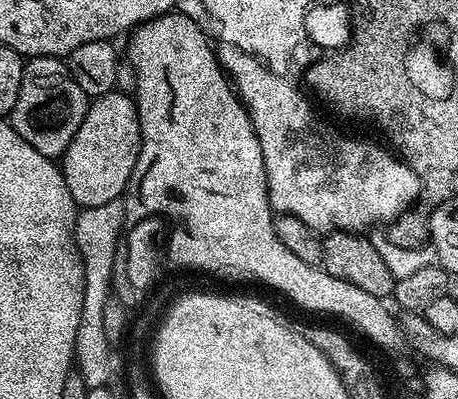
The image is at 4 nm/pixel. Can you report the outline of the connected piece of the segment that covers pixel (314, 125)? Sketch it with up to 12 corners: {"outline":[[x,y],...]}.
{"outline":[[253,53],[218,55],[273,213],[318,234],[399,221],[422,192]]}

